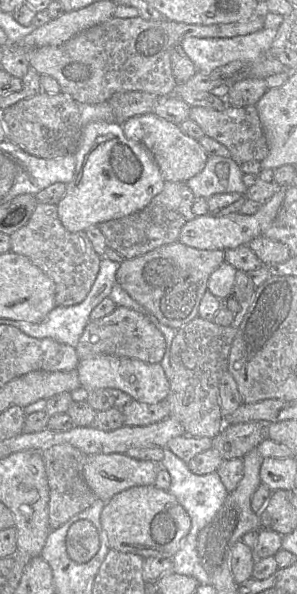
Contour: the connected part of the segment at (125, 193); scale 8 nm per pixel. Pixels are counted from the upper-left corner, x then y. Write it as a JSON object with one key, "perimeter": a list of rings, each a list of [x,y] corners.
{"perimeter":[[[93,121],[82,128],[80,144],[75,152],[76,168],[66,192],[57,204],[58,216],[70,232],[85,231],[102,222],[118,219],[143,209],[154,196],[161,192],[165,181],[148,150],[139,141],[127,138],[121,123]]]}

